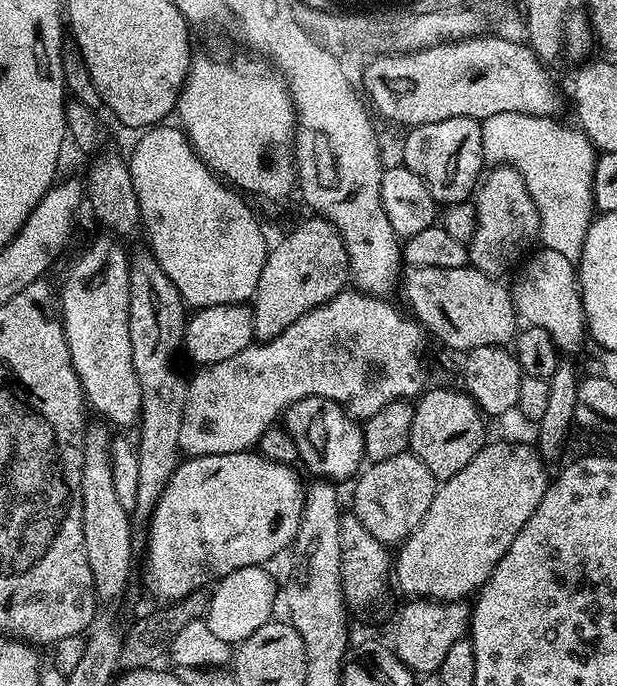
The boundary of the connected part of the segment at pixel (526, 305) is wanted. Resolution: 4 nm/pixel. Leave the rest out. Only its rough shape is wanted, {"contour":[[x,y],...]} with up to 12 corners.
{"contour":[[544,248],[510,290],[559,351],[586,338],[575,263]]}

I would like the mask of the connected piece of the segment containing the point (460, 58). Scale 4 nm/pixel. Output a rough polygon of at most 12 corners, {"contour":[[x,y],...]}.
{"contour":[[477,35],[372,57],[371,111],[415,126],[555,117],[527,43]]}

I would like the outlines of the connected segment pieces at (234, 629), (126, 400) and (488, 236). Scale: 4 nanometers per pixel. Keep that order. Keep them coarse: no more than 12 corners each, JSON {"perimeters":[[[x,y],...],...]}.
{"perimeters":[[[263,565],[213,585],[204,621],[237,645],[268,623],[278,584]],[[104,235],[73,258],[59,315],[91,411],[124,430],[142,390],[130,256]],[[516,168],[474,193],[471,267],[496,278],[537,243],[540,215]]]}

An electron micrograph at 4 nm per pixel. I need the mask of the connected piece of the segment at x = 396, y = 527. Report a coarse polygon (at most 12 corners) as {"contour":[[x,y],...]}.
{"contour":[[411,451],[369,463],[350,511],[403,544],[438,487]]}

